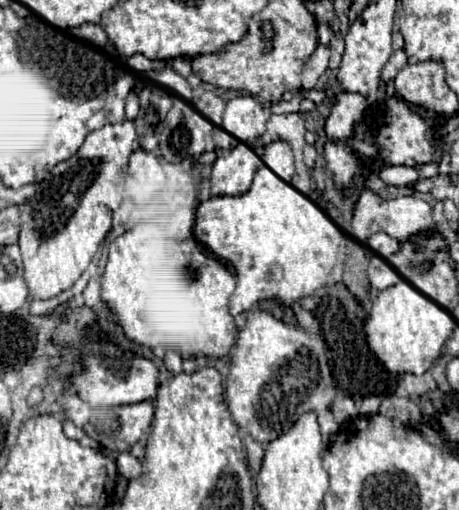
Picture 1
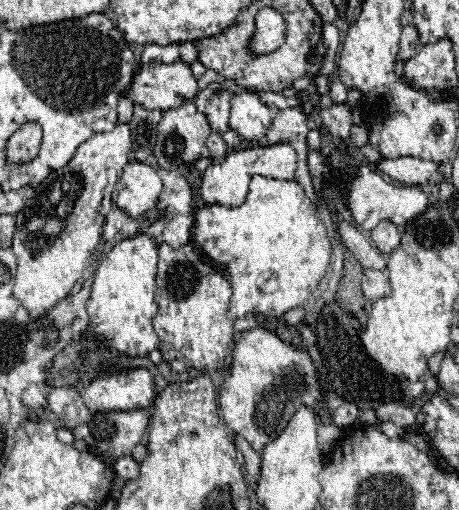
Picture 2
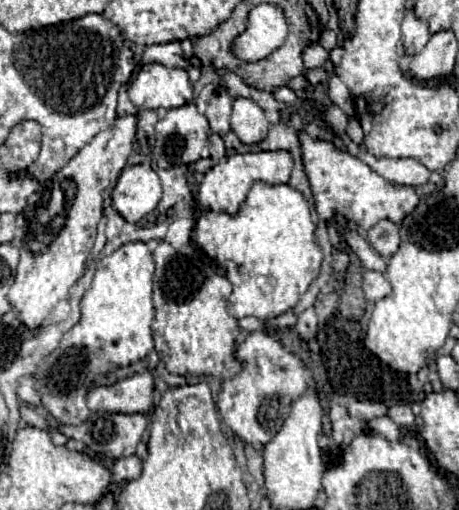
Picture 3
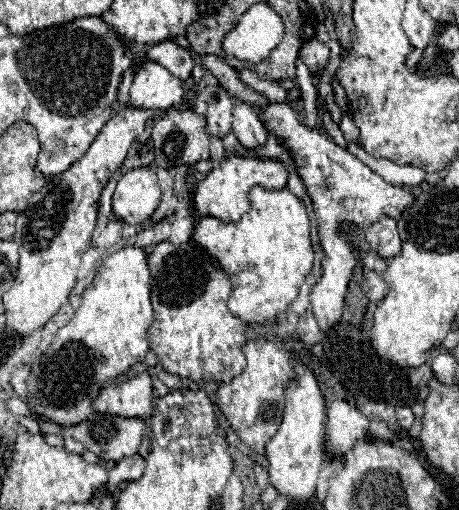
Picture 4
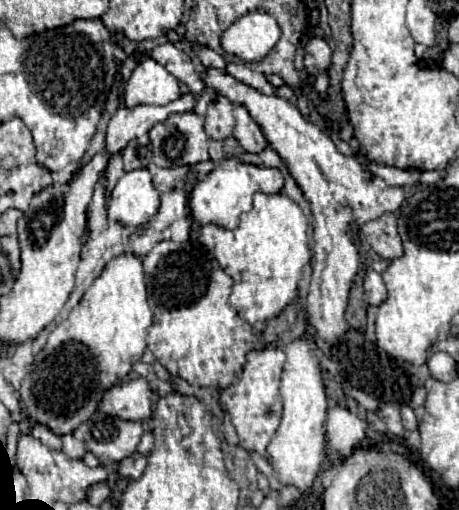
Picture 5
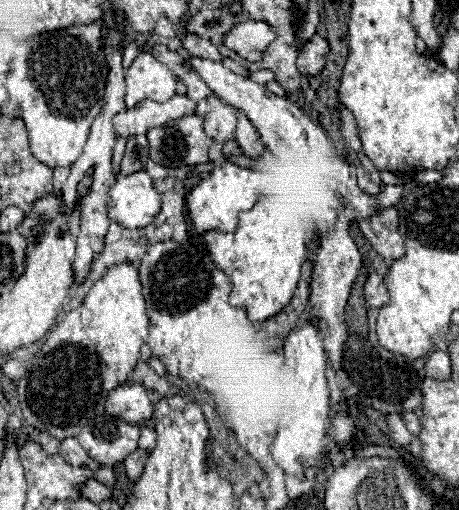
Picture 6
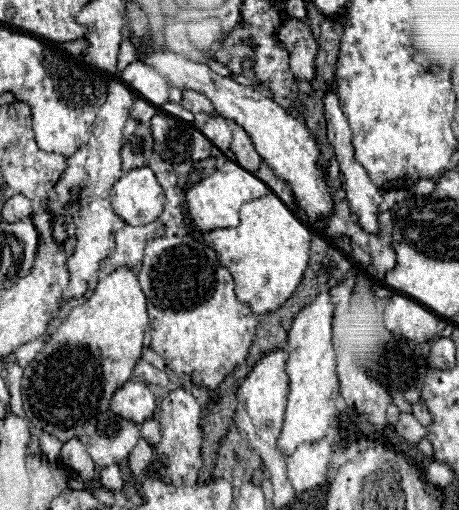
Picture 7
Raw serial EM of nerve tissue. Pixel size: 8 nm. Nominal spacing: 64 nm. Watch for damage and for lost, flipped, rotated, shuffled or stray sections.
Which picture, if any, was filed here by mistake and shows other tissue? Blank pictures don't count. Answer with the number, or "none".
none

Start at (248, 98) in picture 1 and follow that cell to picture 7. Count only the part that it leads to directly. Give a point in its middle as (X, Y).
(247, 155)

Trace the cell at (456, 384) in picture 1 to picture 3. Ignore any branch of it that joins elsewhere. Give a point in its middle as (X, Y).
(450, 373)

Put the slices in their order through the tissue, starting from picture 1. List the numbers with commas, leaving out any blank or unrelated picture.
1, 2, 3, 4, 5, 6, 7

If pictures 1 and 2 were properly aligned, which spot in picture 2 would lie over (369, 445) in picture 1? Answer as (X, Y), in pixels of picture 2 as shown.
(364, 451)

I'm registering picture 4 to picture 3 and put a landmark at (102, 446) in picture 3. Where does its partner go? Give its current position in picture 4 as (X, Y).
(102, 446)

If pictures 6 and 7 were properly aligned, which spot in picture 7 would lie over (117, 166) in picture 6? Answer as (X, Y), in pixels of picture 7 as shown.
(121, 159)

